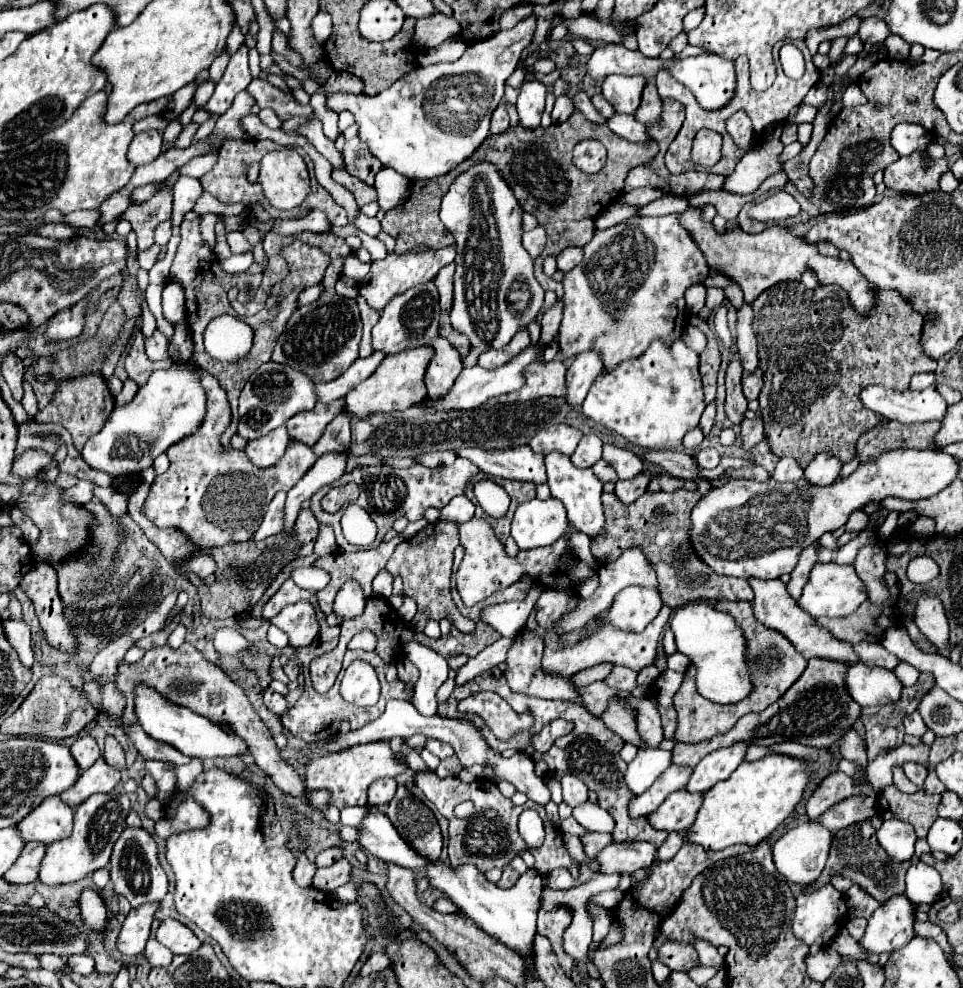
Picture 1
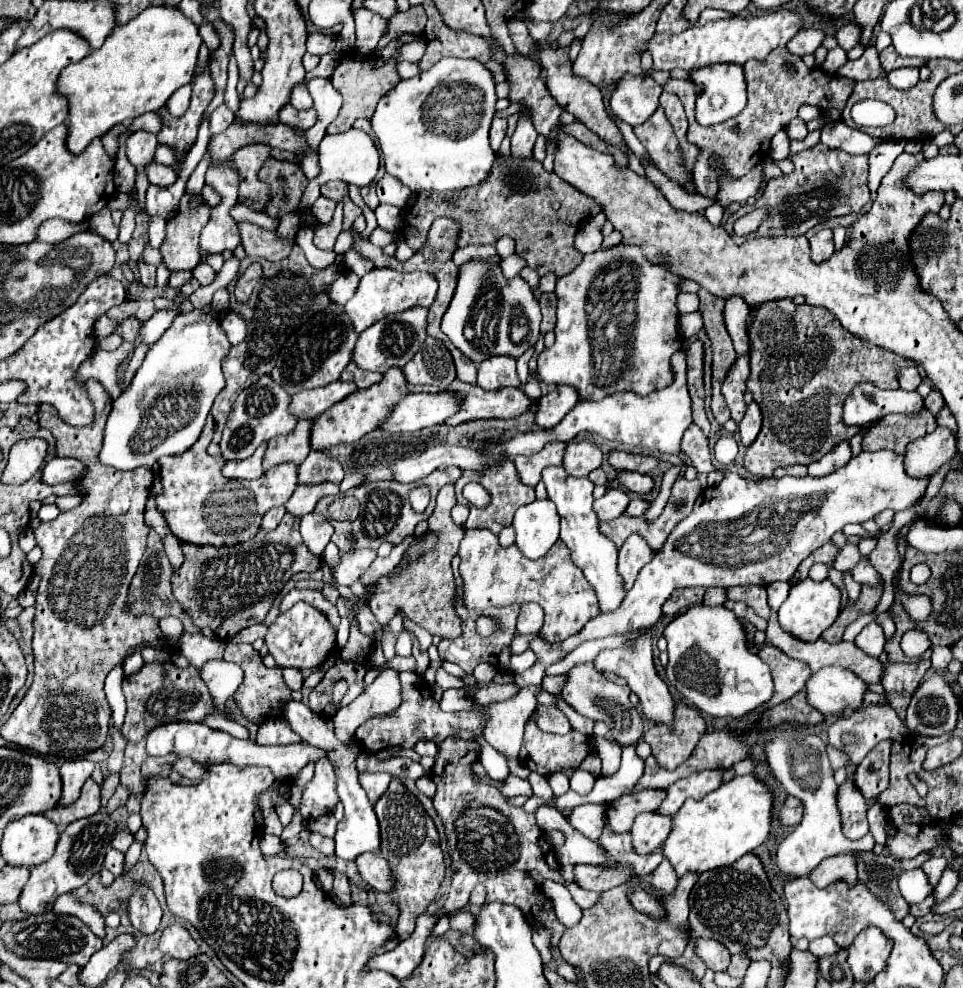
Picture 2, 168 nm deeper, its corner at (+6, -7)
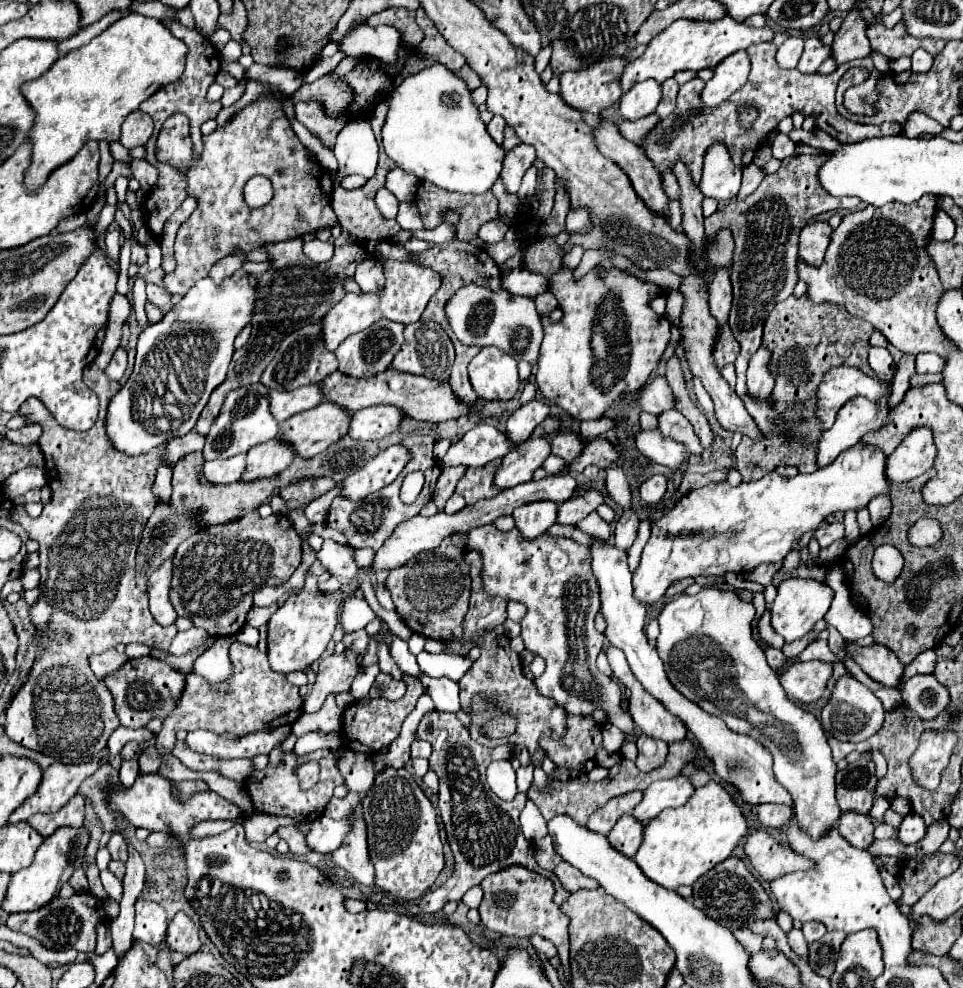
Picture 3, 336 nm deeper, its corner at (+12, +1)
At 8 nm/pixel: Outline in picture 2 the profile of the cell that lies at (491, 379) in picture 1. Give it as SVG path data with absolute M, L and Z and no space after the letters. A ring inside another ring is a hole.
M410 394L380 424L384 432L416 432L442 424L458 410L456 394Z

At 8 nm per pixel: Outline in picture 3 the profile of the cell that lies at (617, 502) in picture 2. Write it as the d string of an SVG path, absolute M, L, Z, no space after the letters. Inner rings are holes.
M588 490L582 496L572 496L566 502L558 504L558 522L560 524L578 524L584 520L590 512L596 512L596 508L604 504L604 494L598 490Z

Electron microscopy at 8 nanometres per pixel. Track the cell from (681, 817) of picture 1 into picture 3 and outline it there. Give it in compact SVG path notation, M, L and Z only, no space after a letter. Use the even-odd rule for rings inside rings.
M624 814L616 826L612 828L612 832L608 834L608 842L620 850L622 854L630 856L636 854L636 850L640 848L644 838L644 824L640 820L636 820L632 814Z

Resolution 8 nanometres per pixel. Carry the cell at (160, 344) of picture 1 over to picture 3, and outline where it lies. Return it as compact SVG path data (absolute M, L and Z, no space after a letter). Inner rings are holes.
M122 346L116 348L116 352L114 352L110 364L108 364L106 370L104 370L106 376L108 376L110 380L120 380L122 374L124 374L124 370L126 370L126 362L128 362L128 358L126 358L126 350L124 350Z

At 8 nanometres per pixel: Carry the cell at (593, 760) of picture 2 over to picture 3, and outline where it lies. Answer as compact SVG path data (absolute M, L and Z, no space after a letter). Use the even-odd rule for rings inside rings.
M606 725L606 727L610 728L603 728L602 733L612 733L612 737L605 737L605 749L607 749L610 753L617 753L620 751L624 743L625 734L613 725Z

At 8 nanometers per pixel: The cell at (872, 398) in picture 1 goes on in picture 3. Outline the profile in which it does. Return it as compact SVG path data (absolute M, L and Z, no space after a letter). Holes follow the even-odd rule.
M836 366L824 374L824 380L818 390L818 418L822 420L824 430L828 430L838 410L856 396L864 396L872 402L886 398L890 394L890 386L884 382L866 376L864 372L850 366Z

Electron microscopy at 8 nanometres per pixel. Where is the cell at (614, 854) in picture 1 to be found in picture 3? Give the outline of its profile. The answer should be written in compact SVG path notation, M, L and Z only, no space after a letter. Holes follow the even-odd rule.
M560 862L558 868L554 870L554 874L560 878L562 886L568 888L570 892L582 890L582 888L598 888L598 882L580 874L580 870L576 870L574 866L570 866L568 862Z

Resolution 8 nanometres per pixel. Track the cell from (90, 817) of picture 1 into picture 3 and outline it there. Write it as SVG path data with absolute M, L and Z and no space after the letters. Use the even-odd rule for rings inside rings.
M62 826L52 836L44 838L40 850L36 852L34 862L28 868L12 874L12 880L10 880L6 898L2 902L2 908L6 912L14 914L14 912L32 912L32 910L46 906L58 894L60 886L70 880L74 870L82 866L88 842L90 842L90 832L86 826L80 826L80 828Z

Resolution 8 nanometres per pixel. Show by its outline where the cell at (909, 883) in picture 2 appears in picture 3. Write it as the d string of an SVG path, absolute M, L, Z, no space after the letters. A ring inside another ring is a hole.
M880 797L873 802L873 806L868 813L868 816L875 826L884 823L883 816L889 807L890 802L884 797Z

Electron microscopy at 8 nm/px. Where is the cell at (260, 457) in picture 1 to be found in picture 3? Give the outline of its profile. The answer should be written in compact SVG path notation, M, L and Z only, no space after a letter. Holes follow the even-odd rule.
M236 454L228 460L210 460L204 466L204 478L214 484L230 484L242 478L246 470L246 454Z

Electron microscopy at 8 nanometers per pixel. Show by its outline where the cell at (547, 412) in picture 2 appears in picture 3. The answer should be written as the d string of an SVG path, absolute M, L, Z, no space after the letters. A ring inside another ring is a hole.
M534 398L532 402L520 406L506 422L506 434L516 440L522 442L528 438L528 434L550 414L550 406L544 400Z

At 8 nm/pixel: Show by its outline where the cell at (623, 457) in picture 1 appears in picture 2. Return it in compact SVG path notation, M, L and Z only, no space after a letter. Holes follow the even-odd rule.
M618 472L618 480L630 492L636 492L640 496L650 494L654 490L654 480L648 474L640 474L640 472Z

